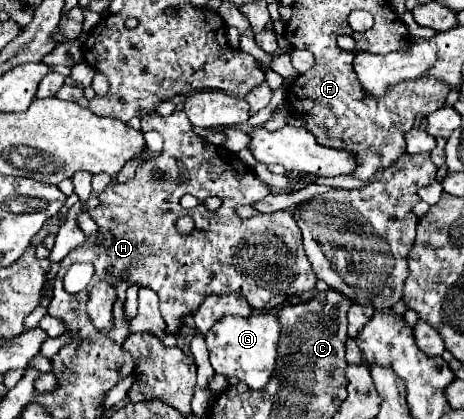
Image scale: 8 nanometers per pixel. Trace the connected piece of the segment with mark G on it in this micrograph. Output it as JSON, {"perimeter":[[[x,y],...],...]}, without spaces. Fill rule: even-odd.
{"perimeter":[[[254,312],[248,318],[244,318],[244,316],[224,316],[206,334],[206,346],[208,346],[208,352],[210,352],[210,364],[212,364],[214,372],[230,376],[230,378],[234,376],[234,378],[242,380],[244,384],[248,384],[252,390],[260,390],[260,388],[264,388],[268,384],[268,380],[272,376],[272,368],[274,368],[274,360],[276,360],[278,336],[280,336],[280,324],[278,324],[278,318],[274,314],[268,314],[268,312],[256,314]]]}

